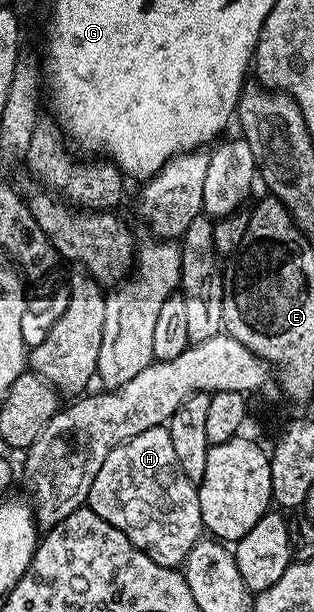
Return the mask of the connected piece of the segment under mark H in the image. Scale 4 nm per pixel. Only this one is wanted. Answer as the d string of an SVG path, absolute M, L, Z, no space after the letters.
M165 426L139 432L139 436L114 448L111 456L103 460L103 468L99 468L99 476L95 476L95 484L91 484L87 505L103 520L107 520L107 524L119 528L119 532L123 532L123 536L127 536L135 548L151 556L151 560L160 566L180 567L195 544L203 538L203 516L199 512L197 486L183 472Z

